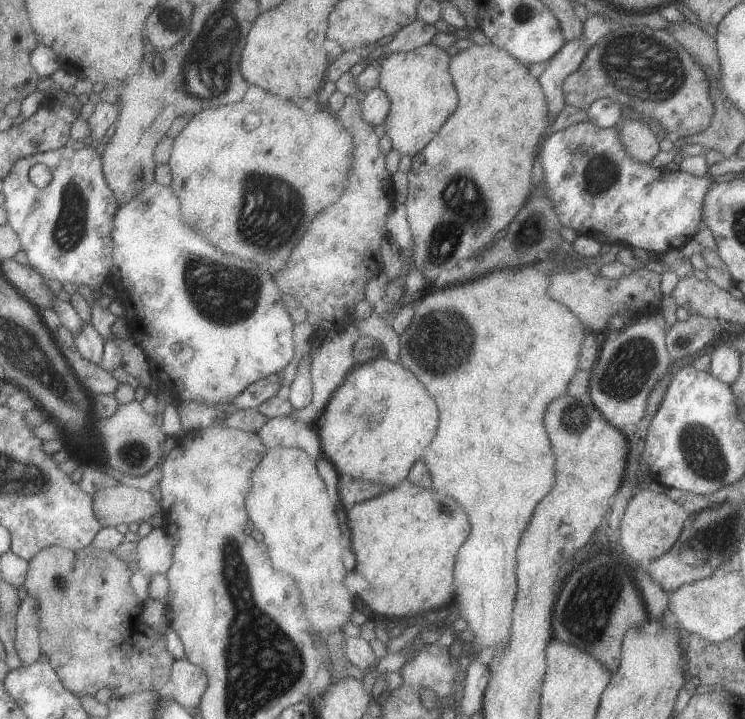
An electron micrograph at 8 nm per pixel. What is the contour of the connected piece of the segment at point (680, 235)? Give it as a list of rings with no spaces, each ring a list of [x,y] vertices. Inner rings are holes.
[[[592,122],[576,123],[552,132],[537,158],[542,163],[544,182],[563,226],[574,228],[578,234],[592,237],[600,244],[613,246],[625,242],[631,248],[644,248],[660,256],[692,240],[703,221],[704,199],[713,183],[709,173],[699,177],[684,170],[654,169],[648,163],[635,161],[625,153],[614,127],[602,128]]]

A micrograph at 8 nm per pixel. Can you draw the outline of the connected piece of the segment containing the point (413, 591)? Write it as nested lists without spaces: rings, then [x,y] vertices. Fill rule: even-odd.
[[[406,478],[406,482],[400,481],[396,488],[378,498],[357,504],[348,511],[347,518],[354,540],[352,550],[356,554],[356,568],[368,576],[372,584],[372,591],[365,597],[377,614],[399,620],[417,616],[428,608],[440,608],[452,600],[456,554],[470,534],[468,516],[454,498],[444,492],[438,494],[434,488],[418,488]]]

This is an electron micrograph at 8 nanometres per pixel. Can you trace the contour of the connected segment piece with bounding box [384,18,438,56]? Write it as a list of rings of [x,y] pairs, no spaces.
[[[418,18],[397,32],[394,40],[385,48],[384,55],[411,51],[422,45],[430,44],[437,33],[438,30],[433,24],[428,24]]]

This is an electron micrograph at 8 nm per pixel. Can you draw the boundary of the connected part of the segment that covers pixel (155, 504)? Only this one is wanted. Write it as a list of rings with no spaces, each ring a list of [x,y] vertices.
[[[121,484],[101,489],[94,496],[95,509],[104,527],[150,521],[162,507],[152,491]]]

